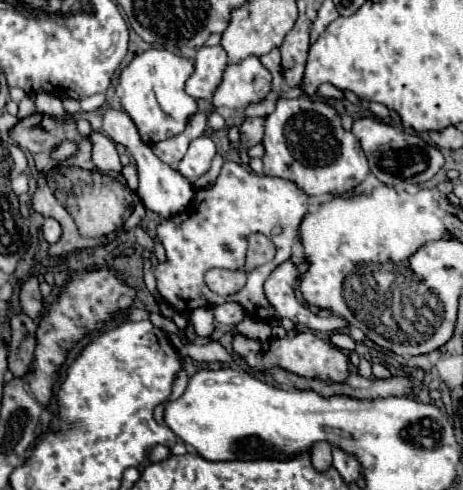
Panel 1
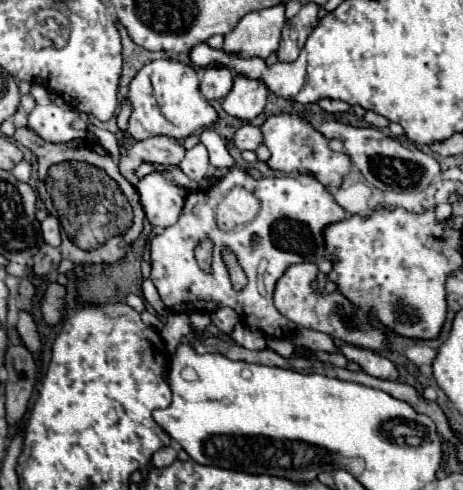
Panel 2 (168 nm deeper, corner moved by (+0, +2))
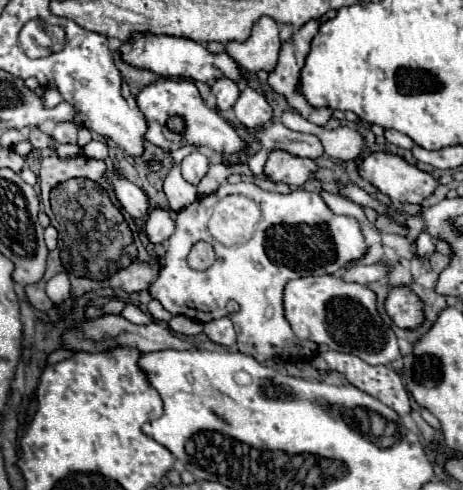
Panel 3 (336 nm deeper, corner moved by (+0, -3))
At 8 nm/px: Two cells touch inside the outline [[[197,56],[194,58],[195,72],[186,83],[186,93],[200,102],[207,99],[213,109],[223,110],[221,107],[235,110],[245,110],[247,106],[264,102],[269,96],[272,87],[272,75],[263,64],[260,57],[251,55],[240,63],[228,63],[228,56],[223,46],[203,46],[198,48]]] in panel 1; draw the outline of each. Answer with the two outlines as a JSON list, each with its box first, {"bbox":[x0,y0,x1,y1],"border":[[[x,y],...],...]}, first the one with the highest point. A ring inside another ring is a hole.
[{"bbox":[186,46,228,102],"border":[[[203,46],[198,48],[194,58],[195,72],[186,83],[186,93],[200,102],[212,100],[217,87],[220,87],[228,56],[223,46]]]},{"bbox":[210,55,272,110],"border":[[[251,55],[240,63],[228,63],[215,94],[210,101],[213,109],[221,107],[235,110],[245,110],[247,106],[264,102],[272,87],[272,75],[263,64],[260,57]]]}]

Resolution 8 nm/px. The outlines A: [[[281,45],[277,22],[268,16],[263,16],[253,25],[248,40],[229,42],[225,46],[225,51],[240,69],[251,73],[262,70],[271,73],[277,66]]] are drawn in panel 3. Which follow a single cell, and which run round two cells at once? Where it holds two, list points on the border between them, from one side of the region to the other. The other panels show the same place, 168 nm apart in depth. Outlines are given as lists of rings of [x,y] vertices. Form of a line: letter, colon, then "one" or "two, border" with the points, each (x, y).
A: one

